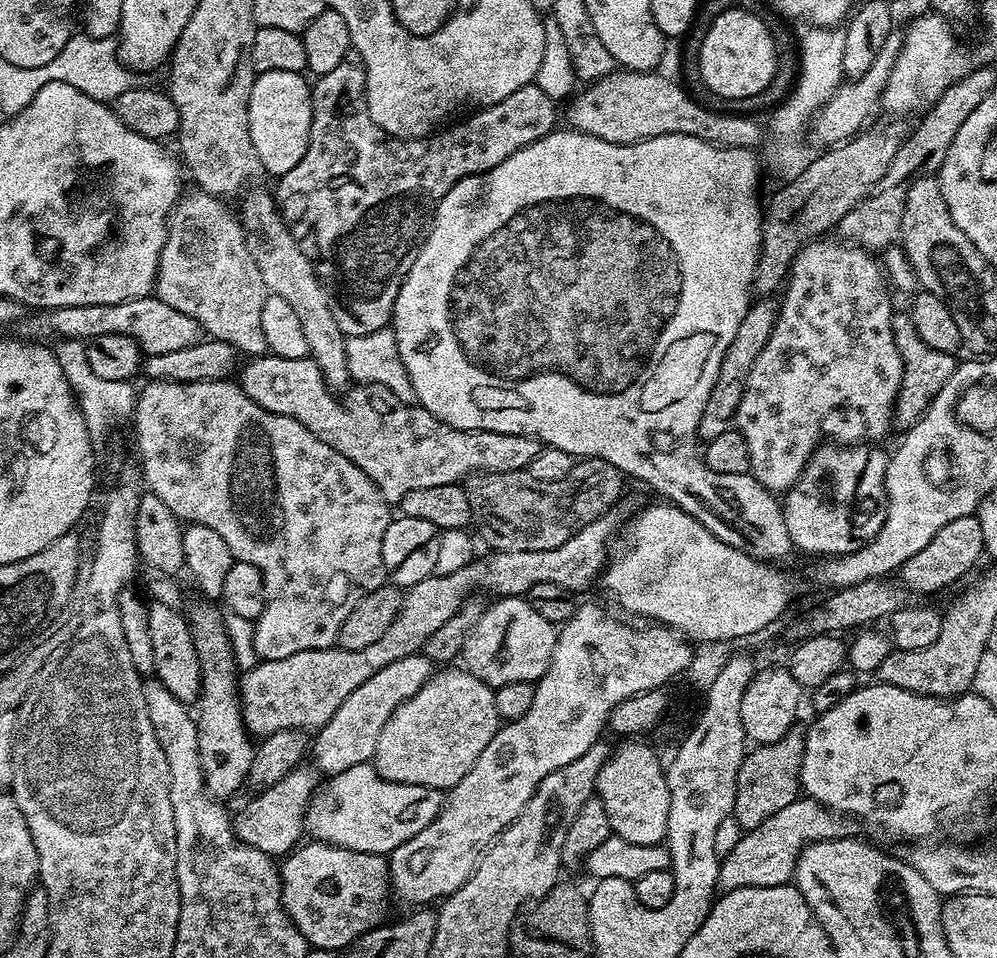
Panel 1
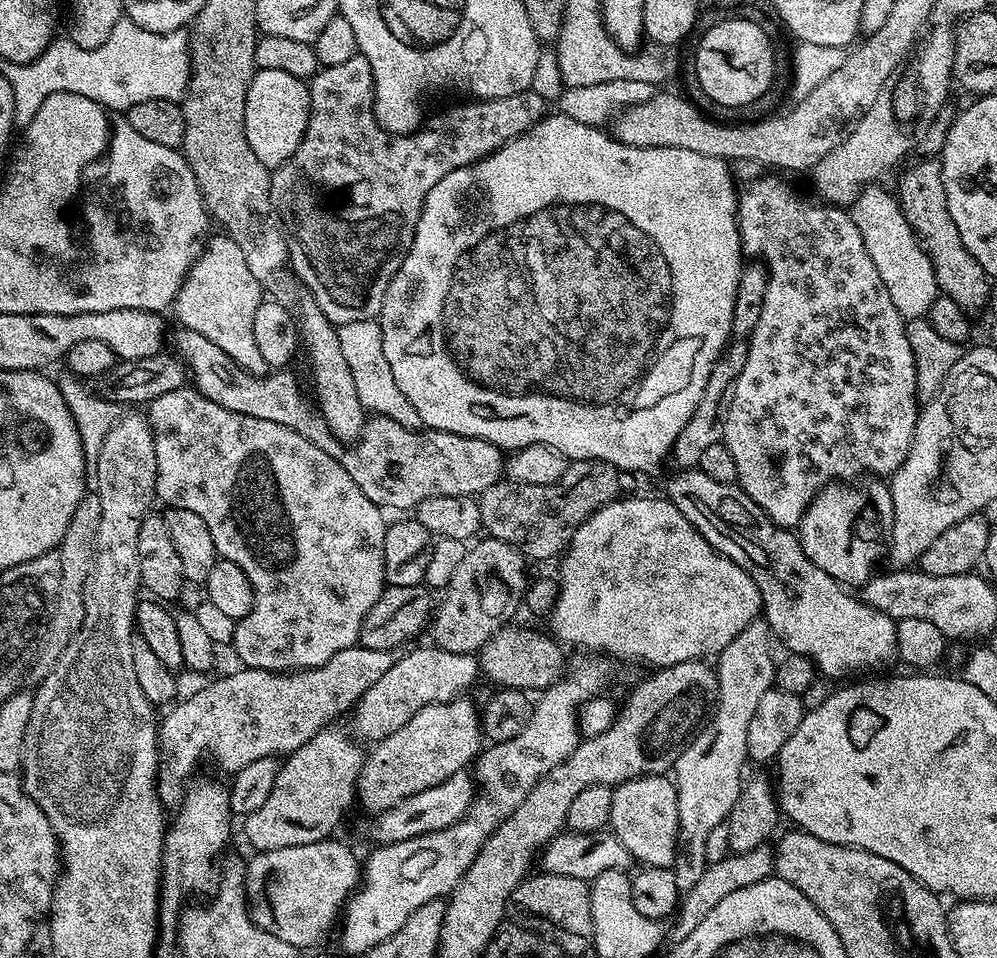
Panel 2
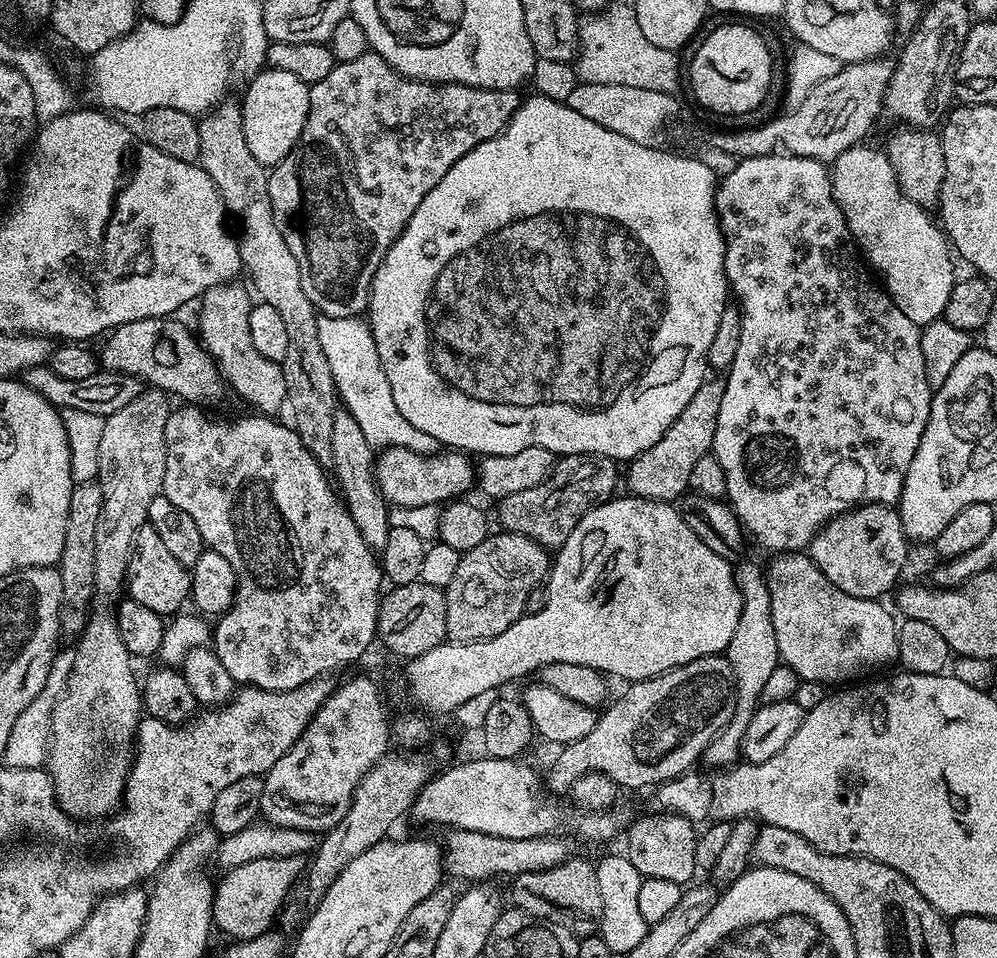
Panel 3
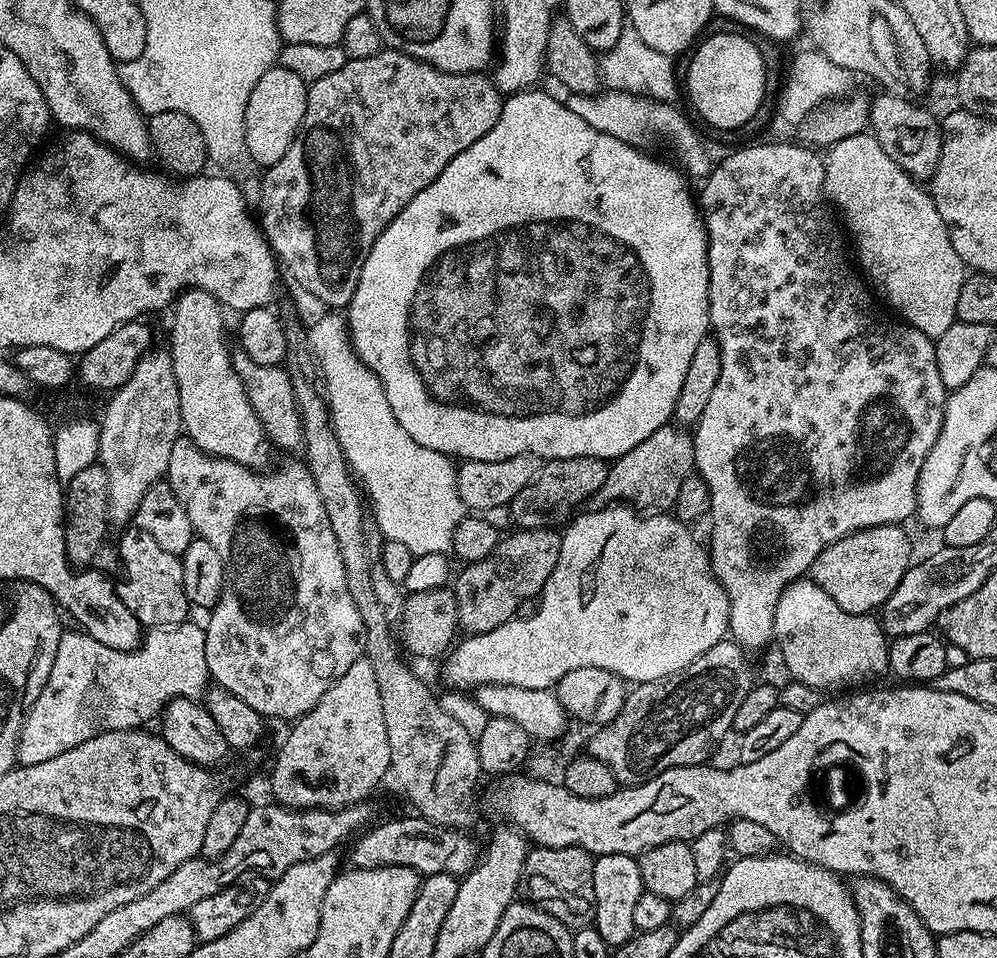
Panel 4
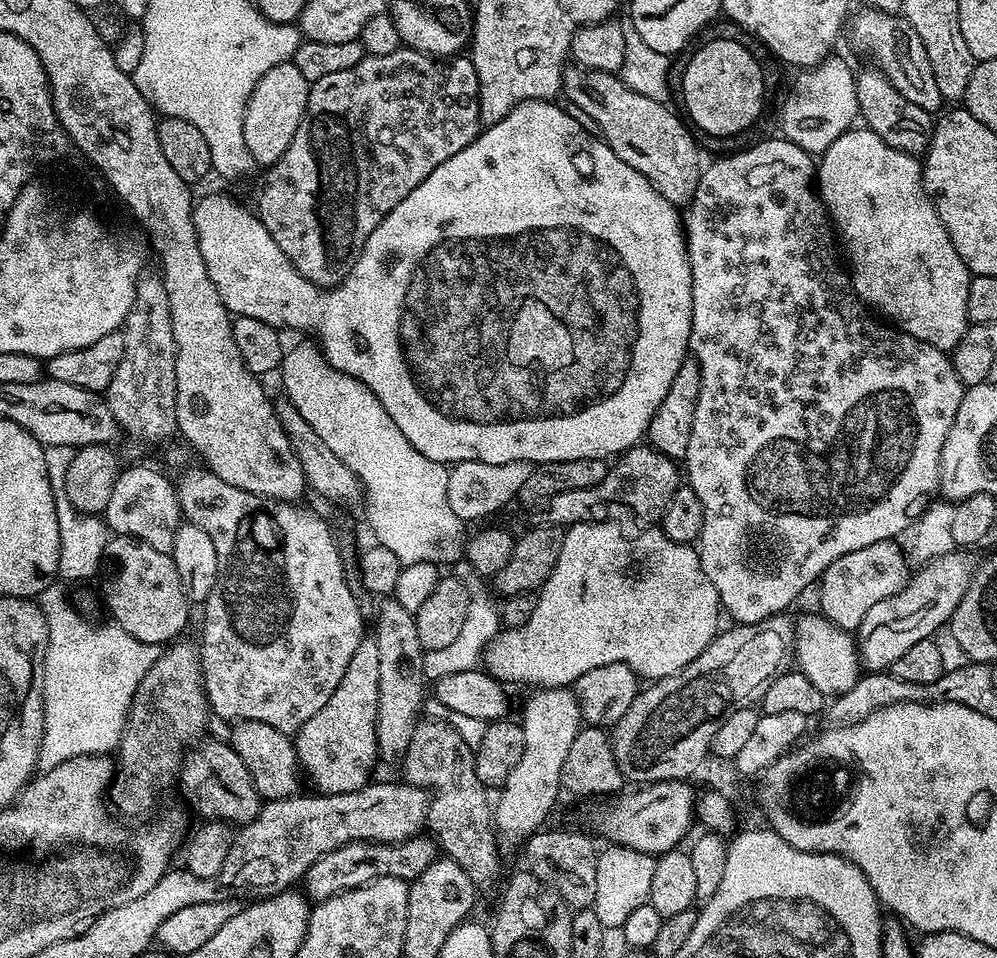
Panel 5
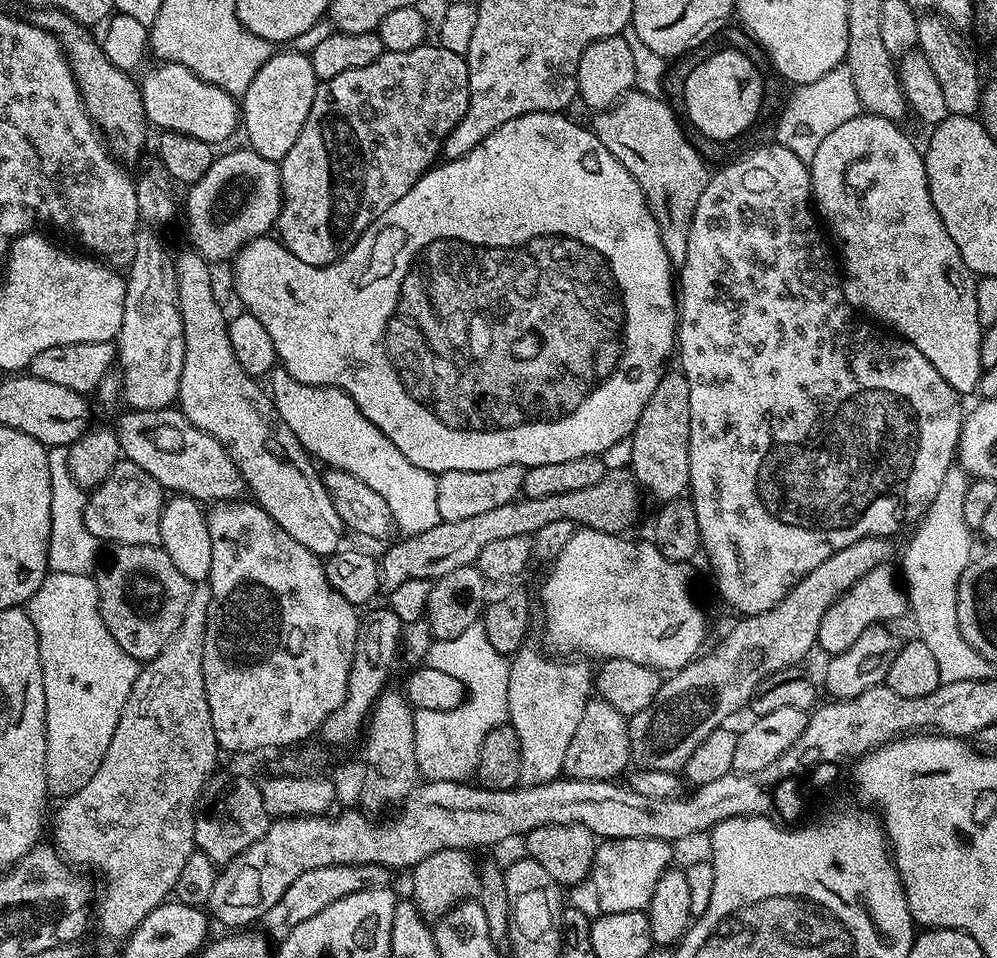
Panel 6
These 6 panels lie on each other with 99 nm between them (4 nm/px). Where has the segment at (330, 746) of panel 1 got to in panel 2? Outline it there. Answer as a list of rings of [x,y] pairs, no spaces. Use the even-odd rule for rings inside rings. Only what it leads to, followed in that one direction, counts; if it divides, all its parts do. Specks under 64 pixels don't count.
[[[427,647],[416,648],[413,652],[405,651],[405,656],[396,659],[394,666],[390,666],[390,670],[386,670],[386,674],[382,674],[382,678],[378,678],[378,682],[374,682],[366,694],[362,694],[351,717],[356,727],[355,735],[361,741],[383,740],[385,736],[394,734],[394,730],[402,730],[402,726],[406,726],[406,722],[410,722],[410,718],[422,710],[422,706],[455,700],[467,693],[464,691],[475,682],[478,677],[478,660],[475,655],[450,654],[450,650]]]

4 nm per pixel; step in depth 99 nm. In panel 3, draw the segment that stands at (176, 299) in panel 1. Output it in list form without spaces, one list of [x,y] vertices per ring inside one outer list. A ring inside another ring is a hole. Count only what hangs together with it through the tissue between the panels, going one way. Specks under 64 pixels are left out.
[[[229,282],[226,284],[219,284],[218,286],[214,286],[209,290],[209,292],[204,293],[204,295],[200,297],[198,301],[198,307],[200,307],[200,332],[198,328],[198,336],[204,347],[208,349],[208,355],[216,361],[216,366],[220,369],[220,375],[224,377],[225,385],[227,385],[231,391],[233,388],[233,390],[236,391],[237,394],[240,395],[241,398],[244,399],[250,407],[252,407],[249,409],[255,410],[260,414],[276,414],[276,411],[278,411],[279,408],[283,409],[286,404],[286,378],[282,374],[279,363],[277,363],[275,360],[271,360],[270,358],[262,358],[262,354],[258,354],[258,350],[254,346],[253,340],[250,338],[250,310],[252,309],[254,300],[250,295],[249,289],[247,287],[245,288],[246,289],[240,285],[240,282]]]

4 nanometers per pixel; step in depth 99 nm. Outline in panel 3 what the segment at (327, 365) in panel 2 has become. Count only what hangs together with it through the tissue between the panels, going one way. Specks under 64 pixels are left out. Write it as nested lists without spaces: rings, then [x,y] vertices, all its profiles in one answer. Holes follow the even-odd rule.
[[[343,406],[337,407],[334,414],[330,472],[334,480],[336,475],[335,483],[338,485],[339,495],[342,497],[344,507],[354,518],[354,524],[358,526],[358,534],[362,534],[366,546],[370,546],[373,552],[383,553],[386,538],[392,529],[390,505],[381,494],[379,486],[376,485],[374,450],[366,442],[358,422],[354,422],[352,415]]]

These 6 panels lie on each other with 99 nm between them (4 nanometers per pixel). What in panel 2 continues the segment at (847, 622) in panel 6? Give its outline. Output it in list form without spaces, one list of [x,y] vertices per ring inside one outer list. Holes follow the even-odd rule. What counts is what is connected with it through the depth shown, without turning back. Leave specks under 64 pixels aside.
[[[883,479],[829,482],[808,503],[798,525],[798,535],[806,558],[810,558],[818,570],[826,570],[826,574],[842,586],[863,586],[877,571],[876,563],[885,555],[893,522],[892,489]]]

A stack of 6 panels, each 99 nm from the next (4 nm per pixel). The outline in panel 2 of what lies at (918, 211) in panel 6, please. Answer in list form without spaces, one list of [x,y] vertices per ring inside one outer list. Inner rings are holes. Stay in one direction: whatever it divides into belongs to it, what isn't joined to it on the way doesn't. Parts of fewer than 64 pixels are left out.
[[[875,182],[861,190],[850,206],[852,221],[854,226],[858,226],[858,234],[862,234],[866,254],[870,254],[870,262],[874,262],[878,270],[878,278],[882,278],[882,286],[886,286],[886,291],[890,293],[894,310],[898,310],[905,321],[918,320],[927,317],[938,295],[934,266],[910,222],[906,222],[906,214],[900,208],[899,199],[880,186]]]

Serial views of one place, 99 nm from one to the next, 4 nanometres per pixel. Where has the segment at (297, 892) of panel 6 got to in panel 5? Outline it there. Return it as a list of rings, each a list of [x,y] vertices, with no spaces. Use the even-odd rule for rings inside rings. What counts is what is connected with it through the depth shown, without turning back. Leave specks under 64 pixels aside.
[[[424,834],[411,836],[401,844],[372,844],[369,840],[355,840],[346,846],[340,846],[338,850],[332,850],[330,854],[322,854],[322,858],[318,858],[318,862],[314,862],[310,870],[306,870],[302,888],[309,901],[319,902],[366,886],[378,878],[398,878],[411,882],[437,858],[438,845],[435,839]]]

